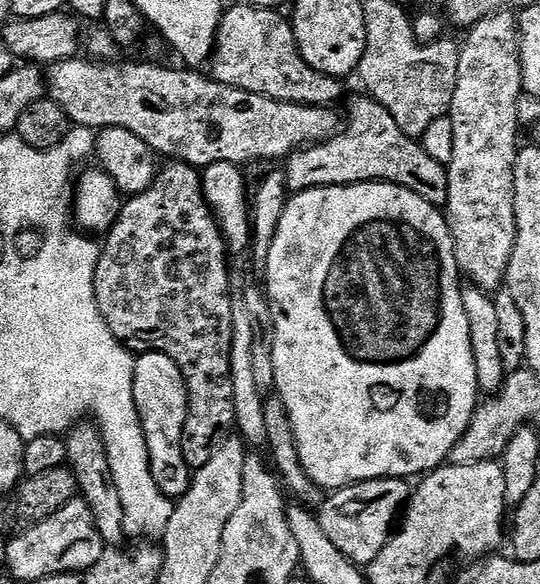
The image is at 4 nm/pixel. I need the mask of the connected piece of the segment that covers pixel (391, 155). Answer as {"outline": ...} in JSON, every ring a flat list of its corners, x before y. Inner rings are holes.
{"outline":[[363,98,349,105,346,122,332,138,317,143,315,147,301,147,288,156,286,178,289,192,299,193,315,187,348,187,351,183,393,183,402,189,410,189,410,193,418,193,418,197,422,197,422,201,430,201,430,205,444,208,448,200,447,166,430,157,420,141,402,133,402,129,398,129,398,121,390,117,390,113,377,99]]}

